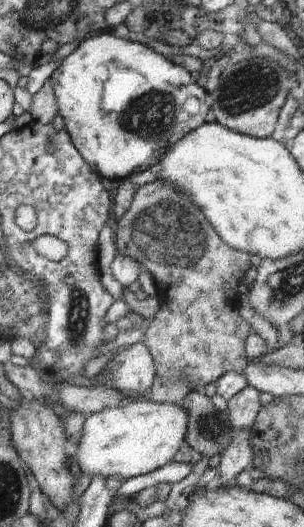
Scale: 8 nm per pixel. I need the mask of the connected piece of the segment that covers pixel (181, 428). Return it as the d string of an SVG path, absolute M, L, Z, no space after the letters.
M131 401L124 407L105 409L88 416L84 422L82 435L77 445L77 454L73 459L75 470L81 475L101 475L102 477L122 476L124 480L144 475L174 461L174 456L186 444L188 431L188 412L181 405L154 403L151 401Z

